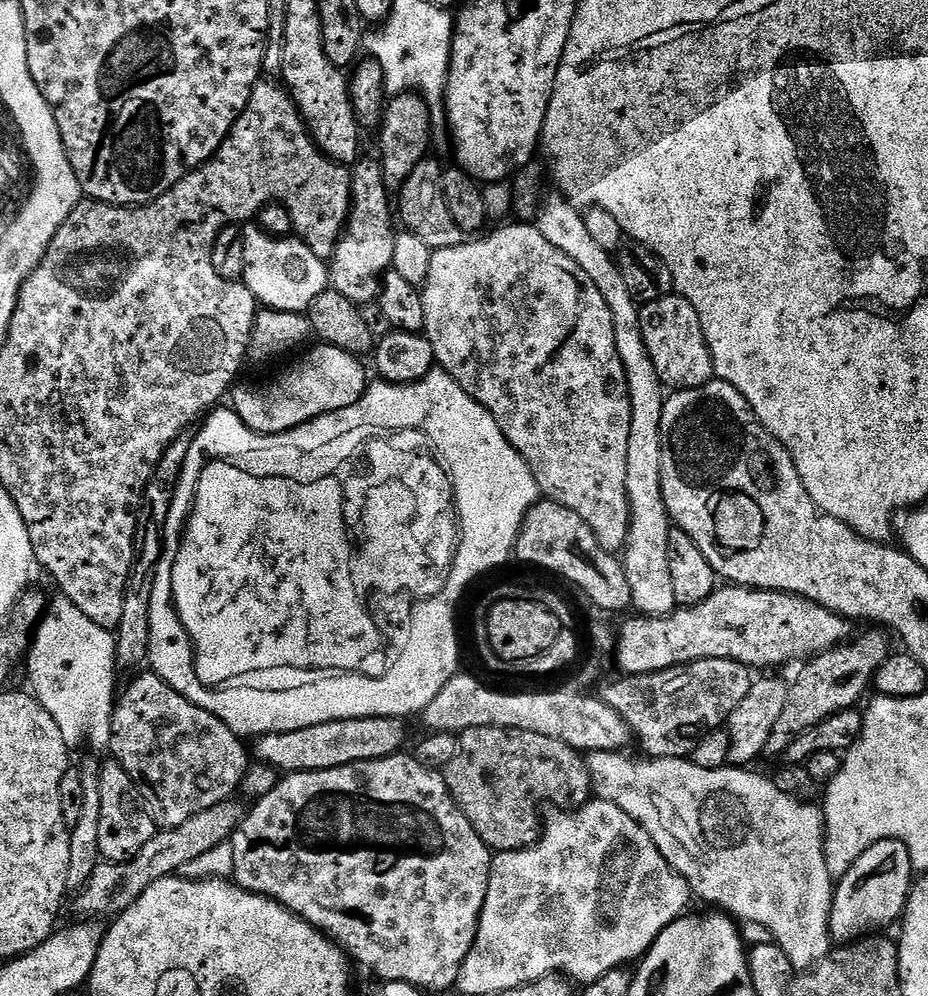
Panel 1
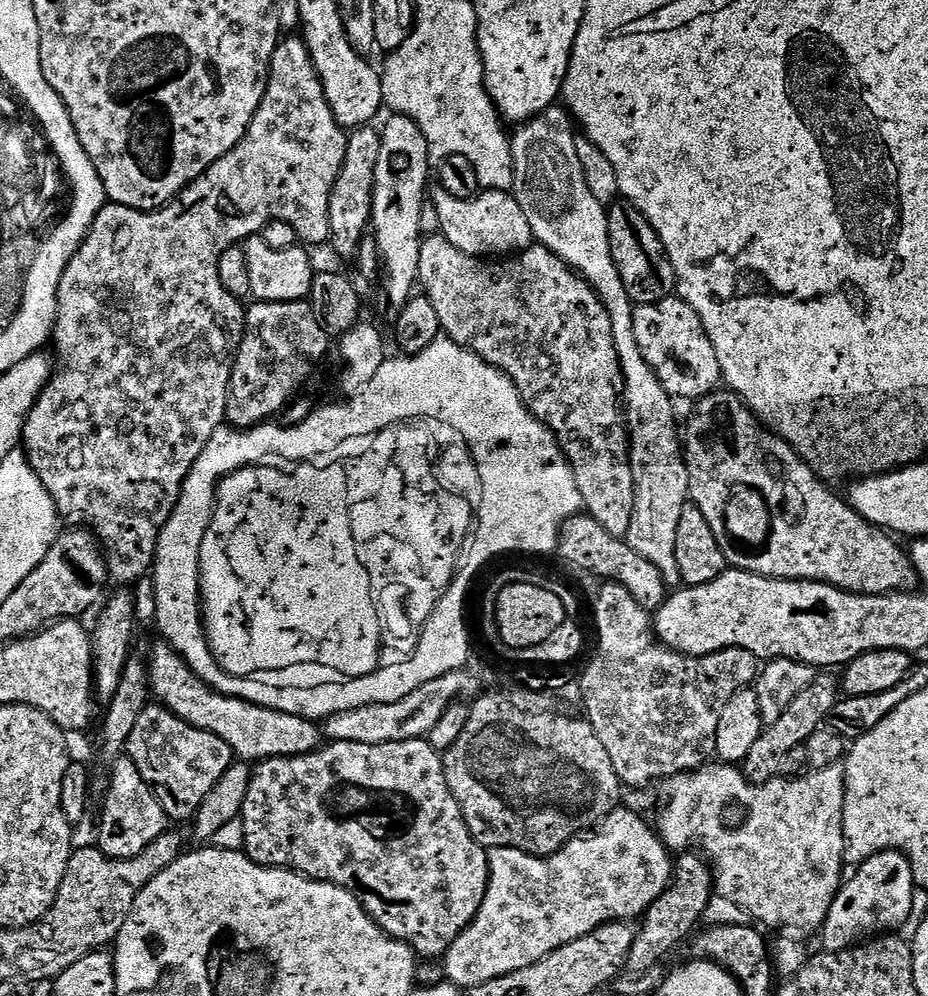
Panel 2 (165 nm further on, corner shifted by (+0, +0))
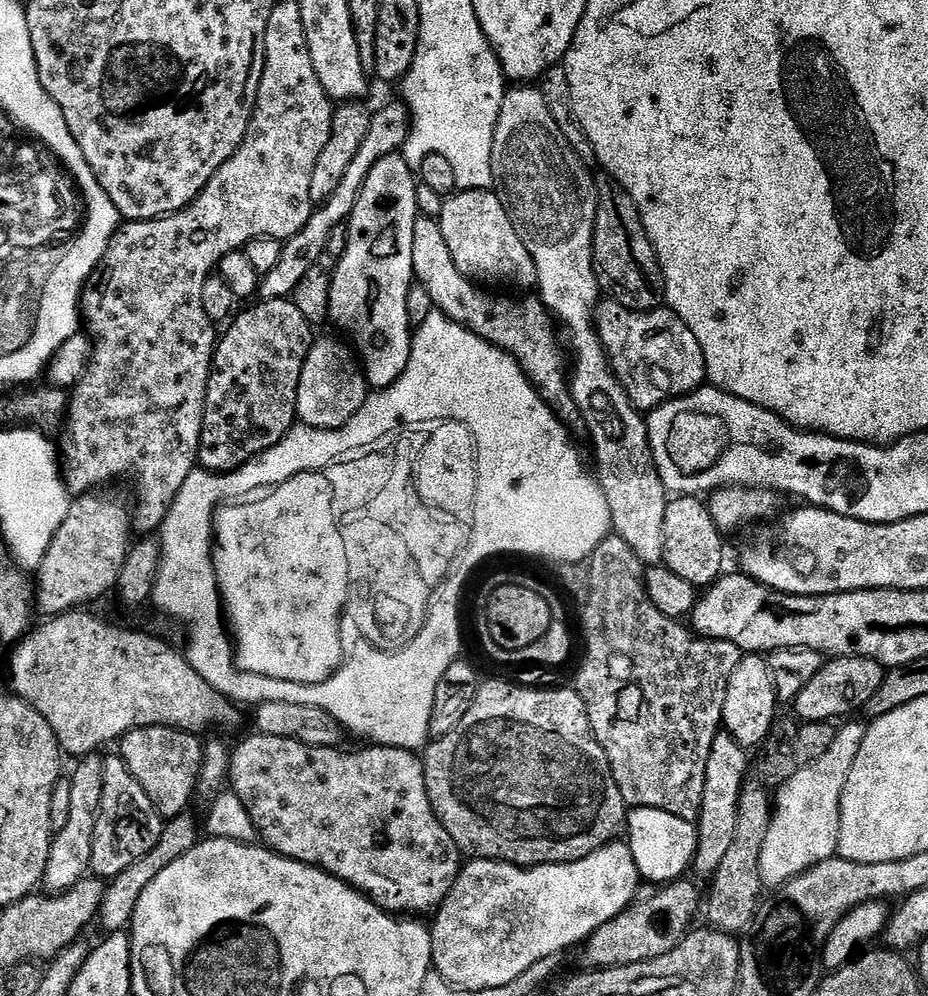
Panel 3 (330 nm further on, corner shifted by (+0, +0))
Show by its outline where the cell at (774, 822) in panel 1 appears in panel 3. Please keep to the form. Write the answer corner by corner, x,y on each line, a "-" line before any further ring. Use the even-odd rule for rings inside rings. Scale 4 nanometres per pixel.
841,723
829,752
820,760
802,766
778,789
774,796
774,811
768,824
768,833
762,842
760,879
765,885
779,886
798,874
810,870
823,860
837,855
840,829
840,803
858,750
862,750
865,725

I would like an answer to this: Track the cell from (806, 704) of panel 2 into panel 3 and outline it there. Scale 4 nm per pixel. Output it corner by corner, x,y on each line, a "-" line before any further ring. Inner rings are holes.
763,779
745,780
738,804
738,830
734,830
734,842
730,842
730,847
726,850
726,858
722,858
722,866
718,866
711,873
712,889
706,892
707,923
721,932
740,934
742,931
743,933
755,920
756,913
761,907
760,855
773,811
774,804
770,799
770,789

